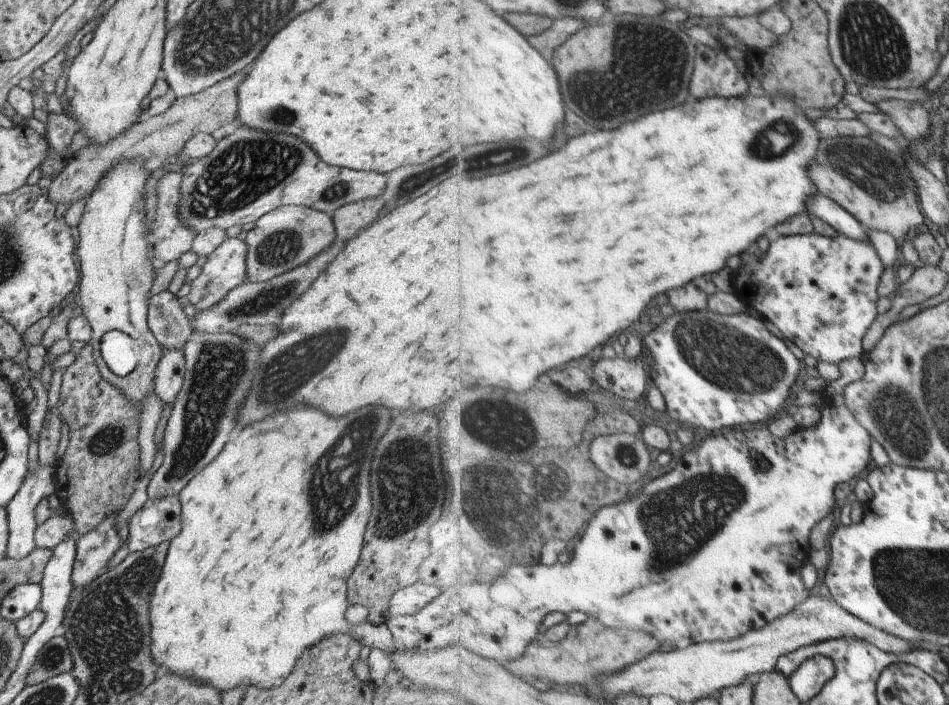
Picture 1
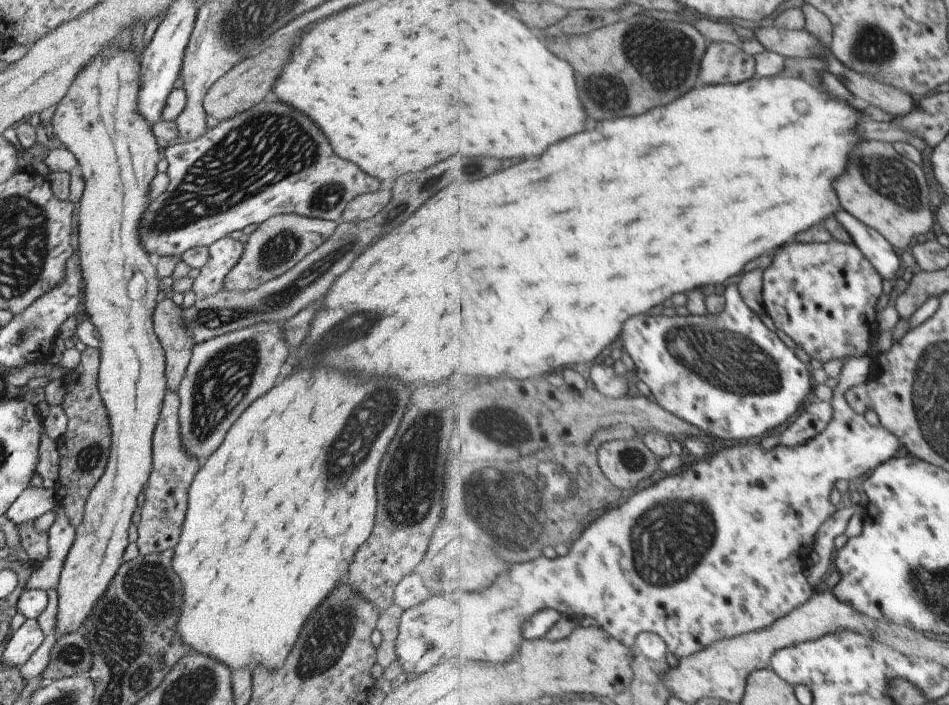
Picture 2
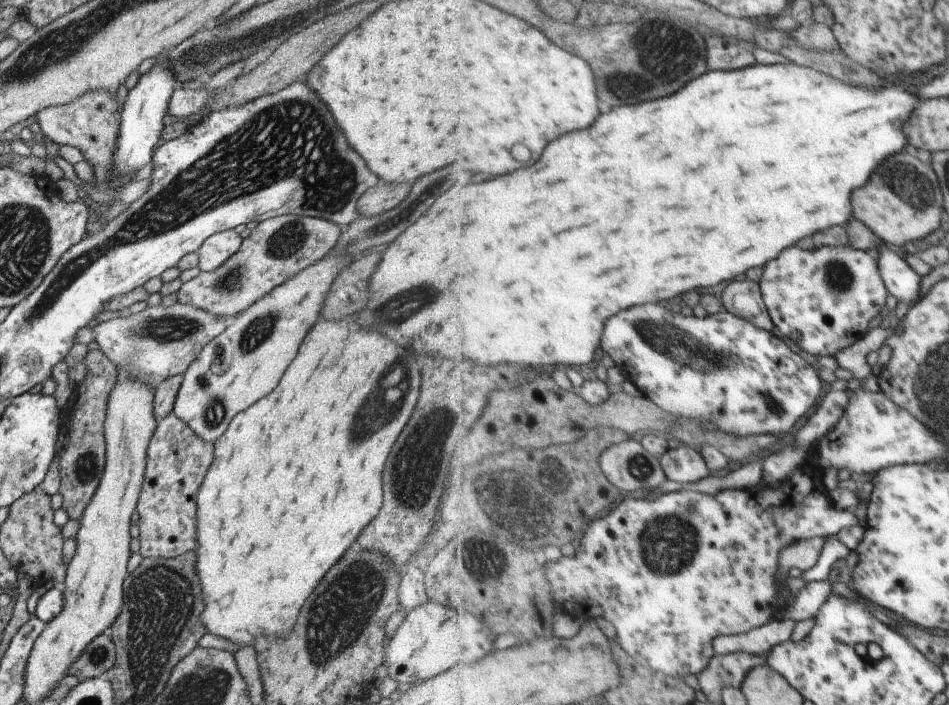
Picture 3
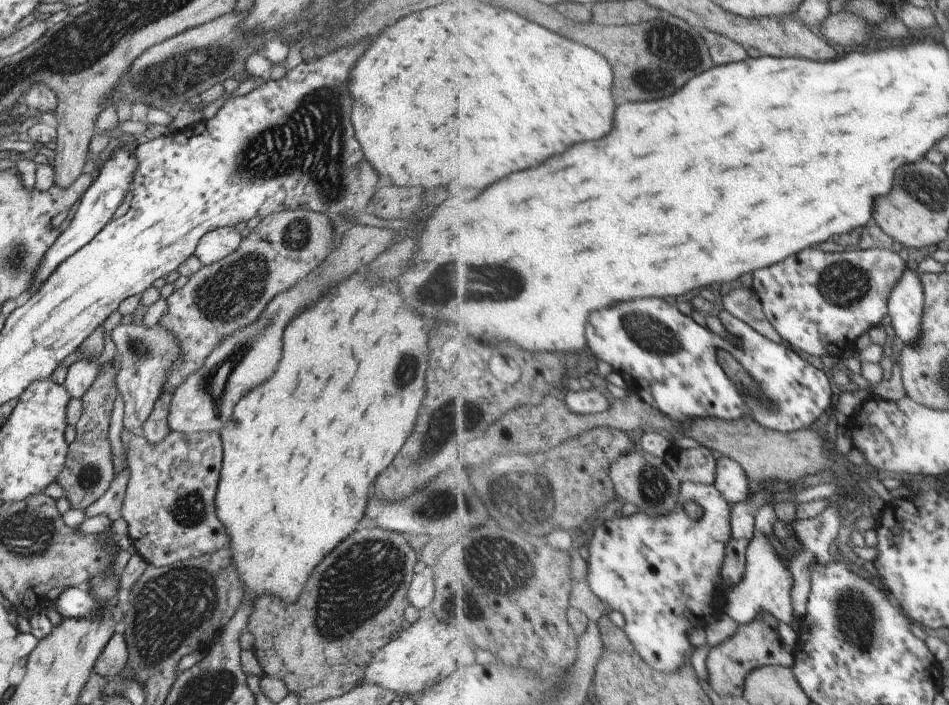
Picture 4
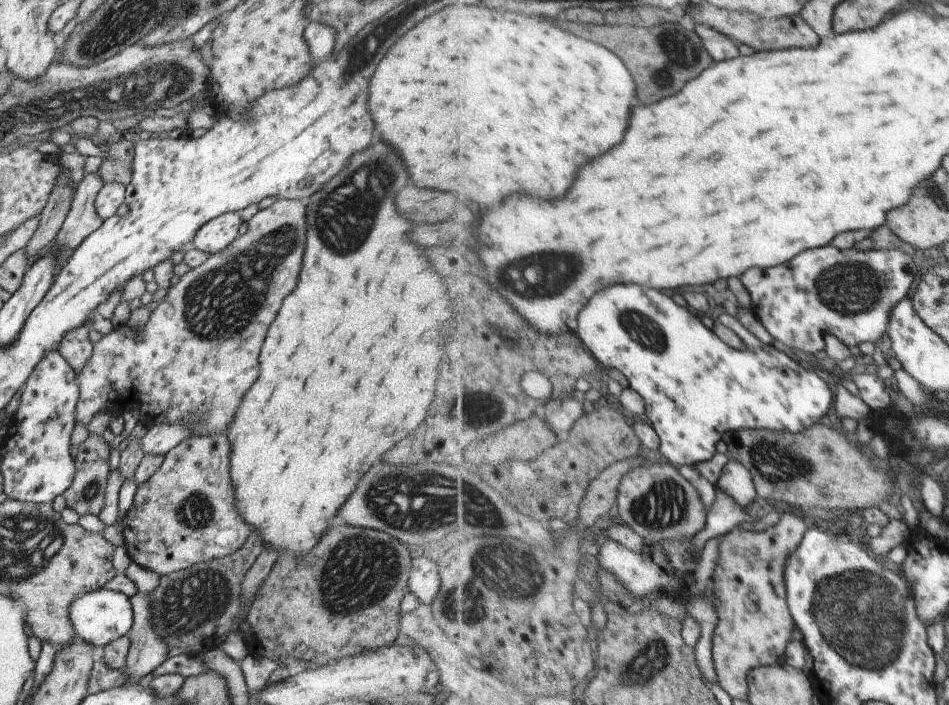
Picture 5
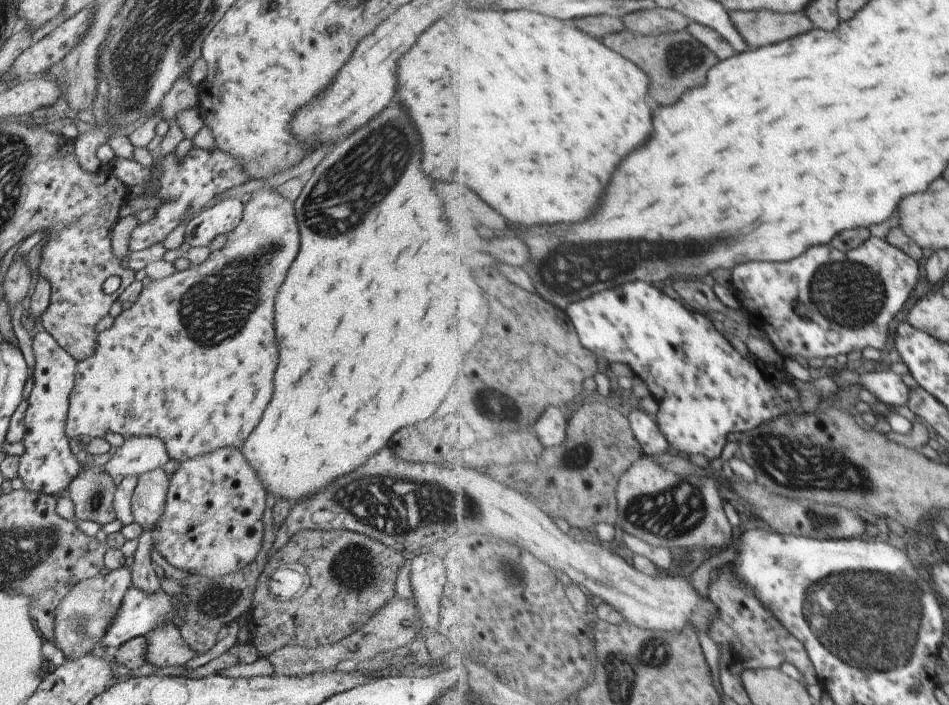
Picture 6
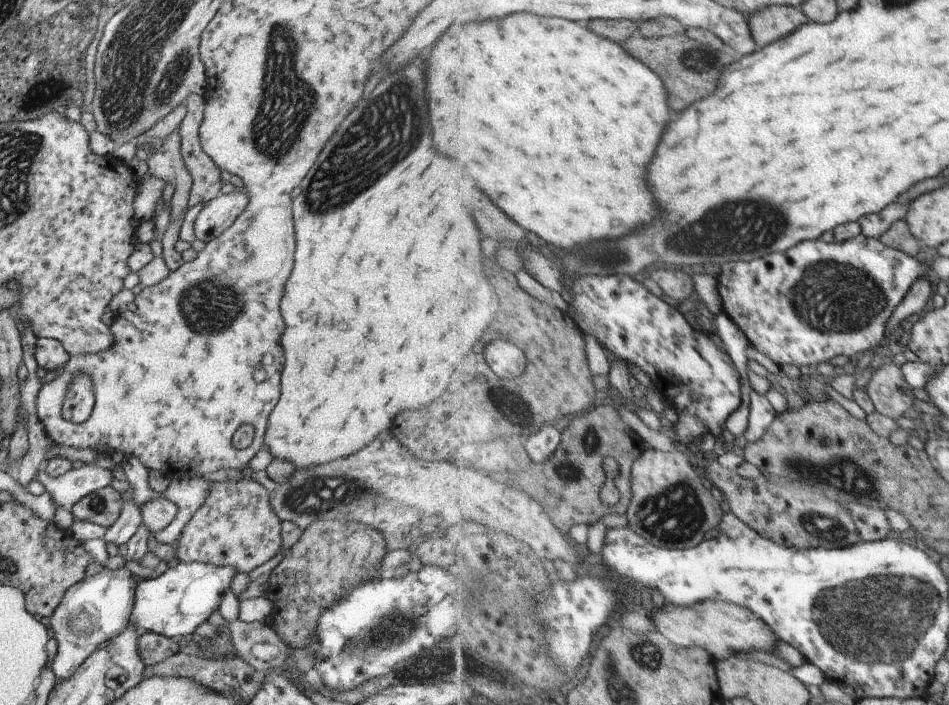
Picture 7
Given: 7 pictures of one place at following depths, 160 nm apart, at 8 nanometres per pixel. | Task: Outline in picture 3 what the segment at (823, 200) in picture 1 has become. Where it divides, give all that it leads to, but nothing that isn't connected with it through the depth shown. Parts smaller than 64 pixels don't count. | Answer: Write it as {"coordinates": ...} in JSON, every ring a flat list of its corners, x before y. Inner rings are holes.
{"coordinates":[[882,245,874,254,879,258,880,270,891,294,911,307,918,304,924,298,923,276,891,245]]}

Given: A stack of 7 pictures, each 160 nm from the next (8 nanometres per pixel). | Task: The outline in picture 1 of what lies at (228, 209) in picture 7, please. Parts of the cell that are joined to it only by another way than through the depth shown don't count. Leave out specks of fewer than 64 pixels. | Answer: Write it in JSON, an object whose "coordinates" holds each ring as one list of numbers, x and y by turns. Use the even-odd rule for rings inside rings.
{"coordinates":[[240,238,226,239,207,257,202,273,191,282,191,290,186,297,196,311,205,311,215,307,233,288,247,280,247,244]]}

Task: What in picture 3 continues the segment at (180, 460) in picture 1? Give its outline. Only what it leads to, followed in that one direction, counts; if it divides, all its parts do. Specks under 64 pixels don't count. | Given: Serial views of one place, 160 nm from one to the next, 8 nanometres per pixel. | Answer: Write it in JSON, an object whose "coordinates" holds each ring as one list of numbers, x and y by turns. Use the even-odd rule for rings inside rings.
{"coordinates":[[330,255,316,261,313,265,301,270,296,276,289,278,285,283,272,289,266,296,258,299,244,312,237,314,216,338,213,338,200,354,192,361,183,374,183,379,175,398,173,413,183,420,196,436,209,443,214,443,227,431,232,418,244,410,242,406,250,406,278,384,290,362,294,360,300,342,304,340,306,332,318,320,320,308,324,304,330,290,330,284,348,262,350,257],[248,378,254,378,254,384,248,384]]}

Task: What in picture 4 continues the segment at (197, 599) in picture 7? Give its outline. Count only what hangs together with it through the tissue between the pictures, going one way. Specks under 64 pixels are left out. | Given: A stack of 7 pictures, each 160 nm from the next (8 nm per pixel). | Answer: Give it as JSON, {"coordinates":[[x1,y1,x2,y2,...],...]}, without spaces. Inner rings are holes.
{"coordinates":[[68,587,60,593,55,600,56,612,64,619,77,619,91,617,99,611,101,603,93,596,91,591]]}

